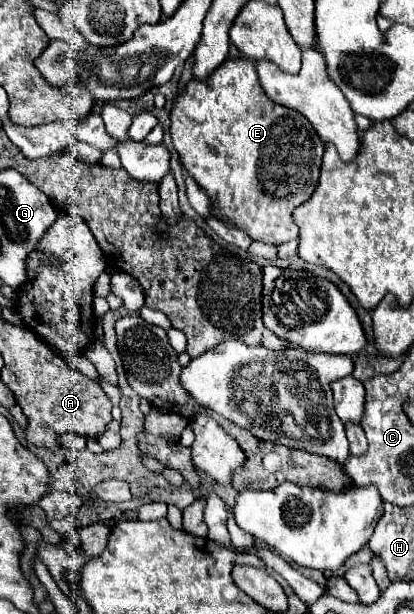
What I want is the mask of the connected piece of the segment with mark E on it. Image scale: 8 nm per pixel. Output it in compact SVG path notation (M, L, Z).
M225 59L205 81L191 79L171 109L171 139L181 157L183 169L213 201L211 215L223 223L245 231L253 241L281 245L299 237L293 223L293 209L311 199L321 173L325 145L311 123L283 105L271 101L259 85L259 75L251 59Z

